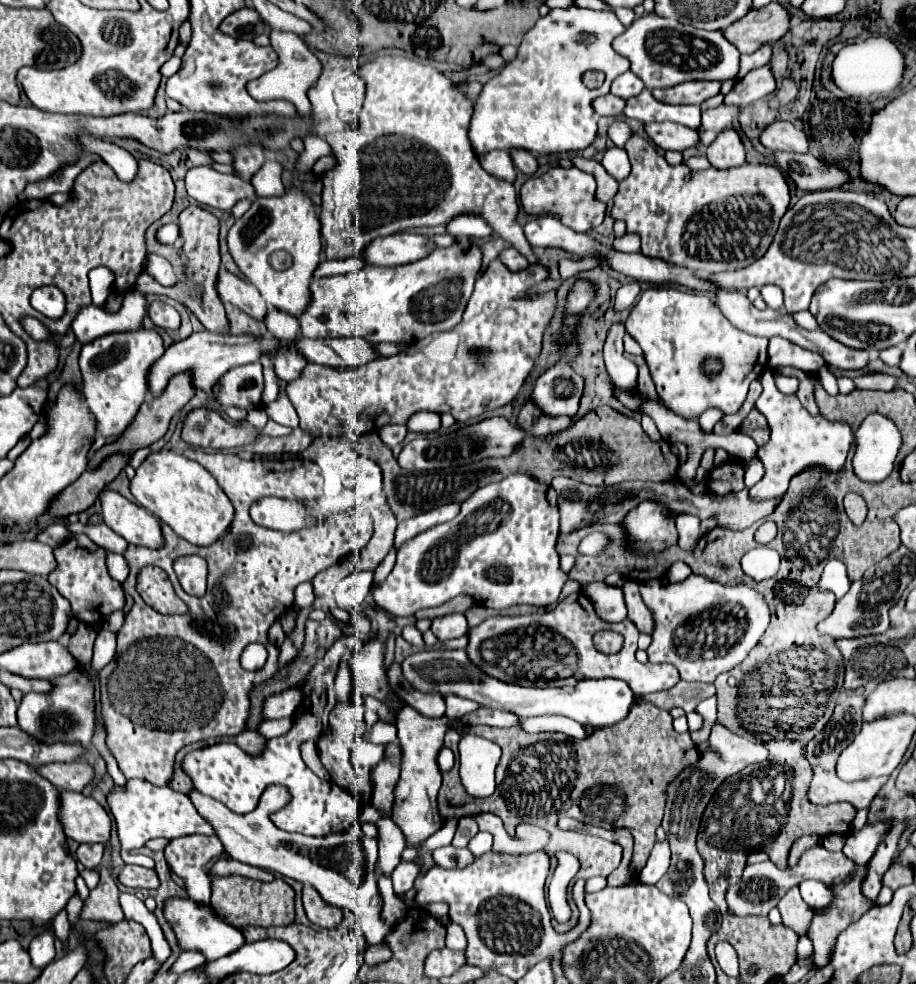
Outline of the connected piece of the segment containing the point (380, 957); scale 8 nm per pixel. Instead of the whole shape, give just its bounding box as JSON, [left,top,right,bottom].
[364,944,392,964]

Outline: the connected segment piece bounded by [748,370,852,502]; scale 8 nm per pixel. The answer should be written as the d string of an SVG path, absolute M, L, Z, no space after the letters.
M768 370L760 376L760 382L764 390L754 408L766 416L770 424L770 440L756 450L756 458L764 464L764 476L748 490L748 496L754 502L780 498L786 492L790 478L808 466L824 466L828 472L840 470L852 444L852 430L848 424L830 422L822 416L810 416L796 396L786 396L774 386L774 378Z

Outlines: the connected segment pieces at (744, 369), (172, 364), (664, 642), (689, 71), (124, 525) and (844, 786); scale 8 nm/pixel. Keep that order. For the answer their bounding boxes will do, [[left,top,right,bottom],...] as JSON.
[[626,288,768,420],[148,332,278,398],[640,574,770,684],[614,14,740,90],[100,488,162,548],[806,694,886,808]]

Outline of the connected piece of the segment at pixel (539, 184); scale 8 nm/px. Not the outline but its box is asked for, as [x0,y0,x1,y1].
[520,168,606,232]

